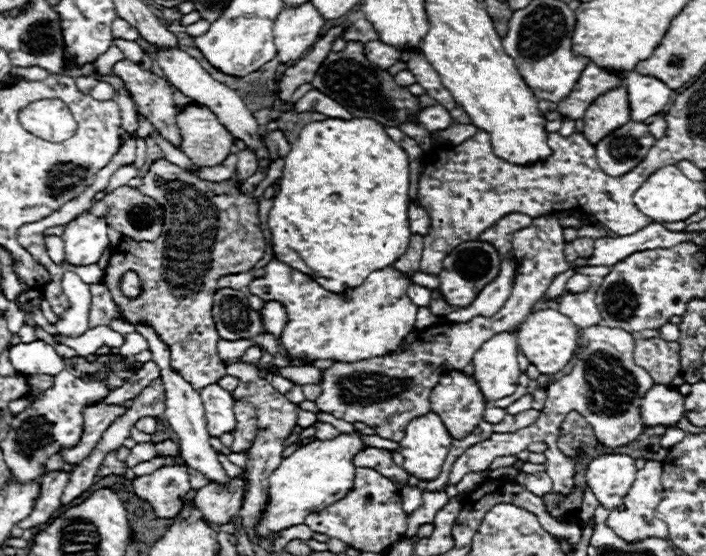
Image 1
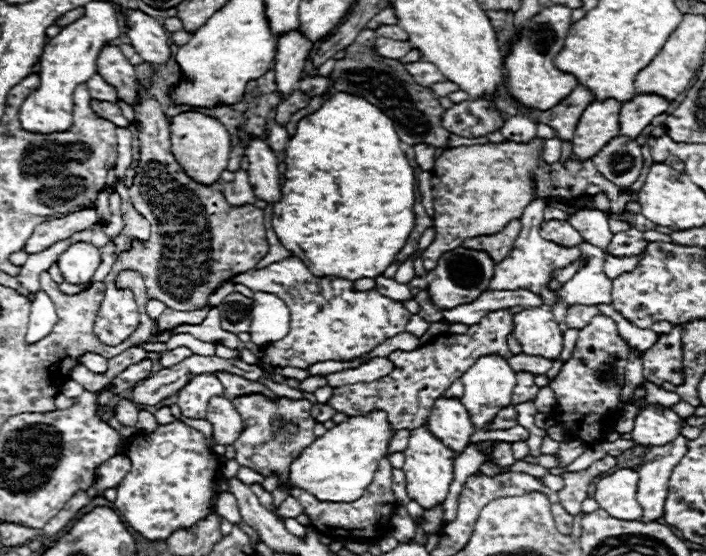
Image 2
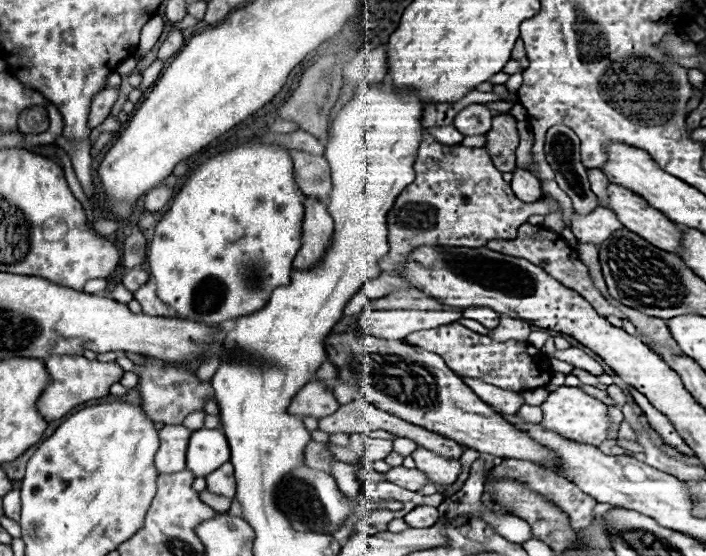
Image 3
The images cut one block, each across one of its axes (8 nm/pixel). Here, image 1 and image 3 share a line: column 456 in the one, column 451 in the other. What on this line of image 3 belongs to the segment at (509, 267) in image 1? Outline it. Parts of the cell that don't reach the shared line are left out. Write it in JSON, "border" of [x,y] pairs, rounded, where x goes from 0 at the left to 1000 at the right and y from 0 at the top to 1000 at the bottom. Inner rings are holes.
{"border":[[[652,554],[637,558],[518,558],[507,572],[507,594],[533,608],[569,612],[581,597],[640,583],[654,572]]]}

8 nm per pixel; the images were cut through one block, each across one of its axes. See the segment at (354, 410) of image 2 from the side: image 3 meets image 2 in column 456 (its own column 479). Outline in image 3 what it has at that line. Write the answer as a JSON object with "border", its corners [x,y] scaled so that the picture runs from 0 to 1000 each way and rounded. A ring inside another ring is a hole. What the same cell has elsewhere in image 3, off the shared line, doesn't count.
{"border":[[[640,579],[632,586],[620,586],[612,594],[584,597],[572,608],[575,619],[595,622],[629,644],[632,658],[643,665],[649,676],[666,676],[700,691],[714,701],[737,705],[773,694],[782,680],[782,662],[776,644],[756,622],[745,615],[697,615],[697,608],[669,597],[666,590],[654,586],[652,579]]]}

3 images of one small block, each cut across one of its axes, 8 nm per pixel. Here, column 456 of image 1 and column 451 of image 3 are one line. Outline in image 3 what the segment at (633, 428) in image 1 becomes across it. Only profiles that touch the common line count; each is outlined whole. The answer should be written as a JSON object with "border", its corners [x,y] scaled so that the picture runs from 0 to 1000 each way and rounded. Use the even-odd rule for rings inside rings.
{"border":[[[592,802],[584,813],[584,824],[589,831],[589,842],[603,849],[606,860],[618,871],[640,871],[646,867],[649,853],[654,849],[654,831],[652,827],[635,827],[629,820],[620,820],[612,809],[603,809]]]}

